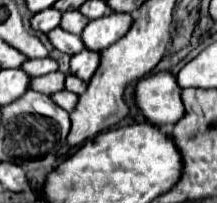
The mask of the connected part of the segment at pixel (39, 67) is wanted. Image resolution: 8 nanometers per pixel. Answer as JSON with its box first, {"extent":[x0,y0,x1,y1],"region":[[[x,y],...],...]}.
{"extent":[21,58,57,78],"region":[[[51,58],[27,60],[27,62],[23,62],[21,70],[23,70],[29,78],[37,78],[37,76],[43,76],[43,74],[55,72],[55,70],[57,70],[57,62],[55,62],[55,60],[51,60]]]}

